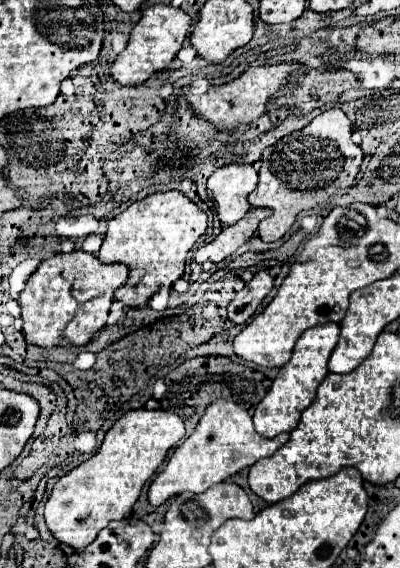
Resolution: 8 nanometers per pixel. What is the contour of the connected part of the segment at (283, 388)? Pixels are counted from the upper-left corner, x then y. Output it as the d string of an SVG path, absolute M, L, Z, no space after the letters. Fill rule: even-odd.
M328 322L322 326L312 326L310 330L304 332L304 336L298 338L290 362L278 370L272 388L256 406L254 426L260 436L274 438L280 432L292 432L298 426L300 414L312 404L312 400L316 398L316 388L328 374L328 358L338 342L338 334L340 334L338 324Z

